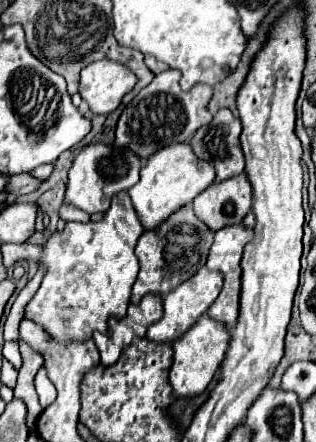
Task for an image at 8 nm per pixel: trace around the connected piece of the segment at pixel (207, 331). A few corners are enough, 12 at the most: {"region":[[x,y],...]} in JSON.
{"region":[[200,316],[174,342],[176,398],[198,396],[224,360],[230,330]]}

